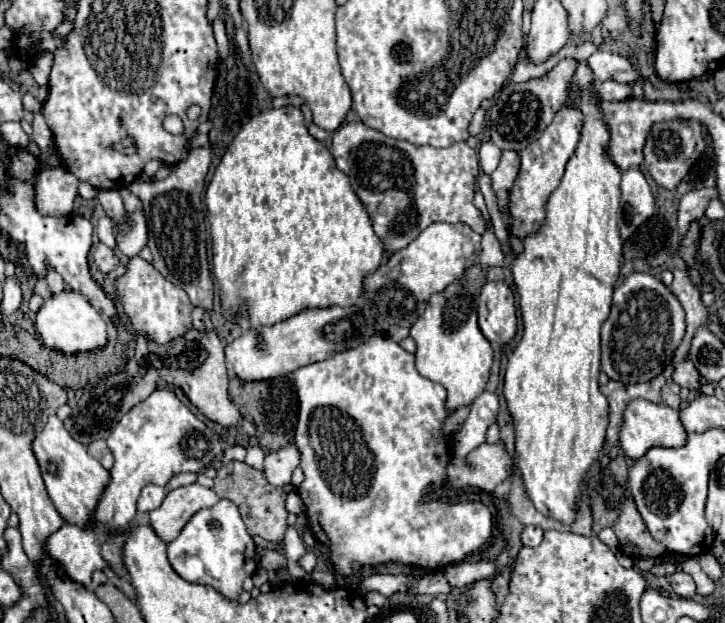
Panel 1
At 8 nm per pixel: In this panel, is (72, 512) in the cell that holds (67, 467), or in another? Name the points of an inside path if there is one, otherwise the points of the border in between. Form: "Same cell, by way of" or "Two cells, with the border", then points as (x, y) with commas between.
Same cell, by way of (60, 499)

